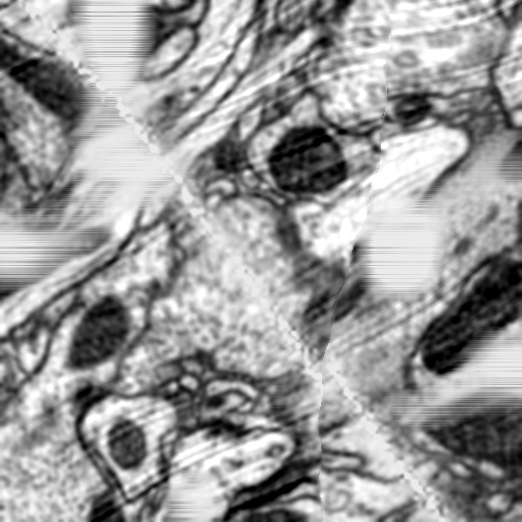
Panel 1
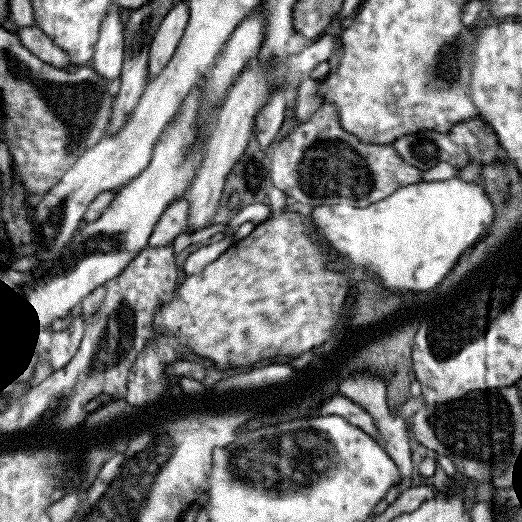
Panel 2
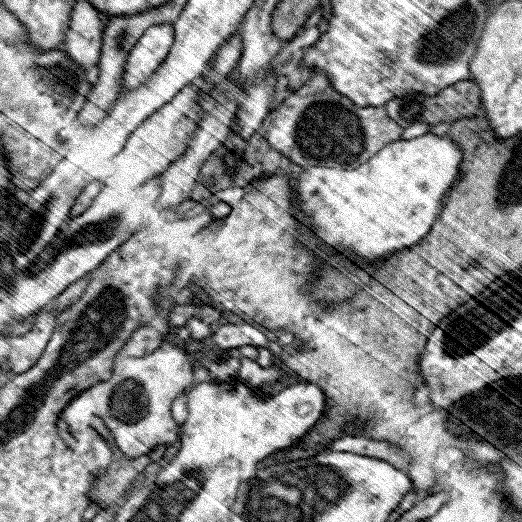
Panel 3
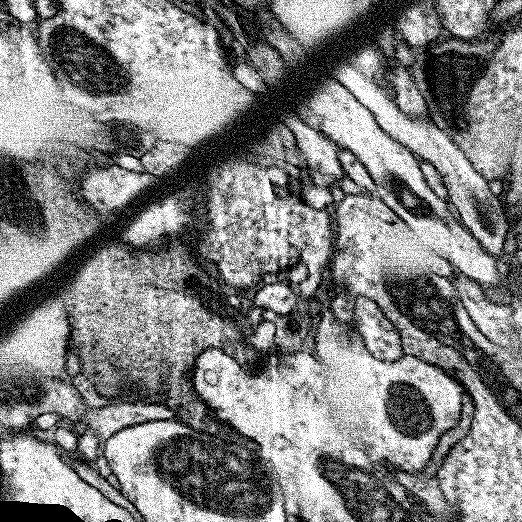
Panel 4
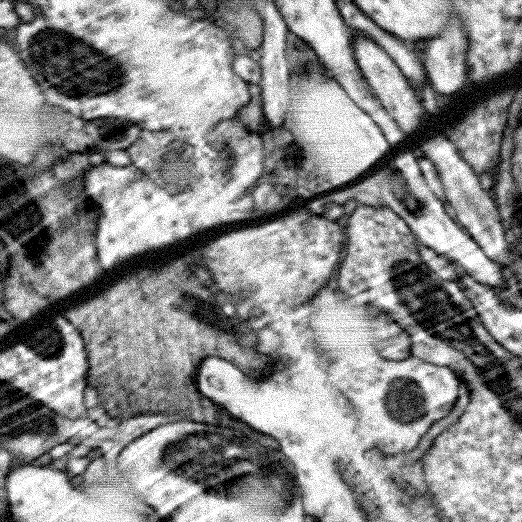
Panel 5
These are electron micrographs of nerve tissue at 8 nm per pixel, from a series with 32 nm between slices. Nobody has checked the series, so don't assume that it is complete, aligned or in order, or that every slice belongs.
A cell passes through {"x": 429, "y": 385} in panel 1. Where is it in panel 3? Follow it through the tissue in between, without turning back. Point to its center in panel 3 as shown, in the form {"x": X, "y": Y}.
{"x": 520, "y": 323}

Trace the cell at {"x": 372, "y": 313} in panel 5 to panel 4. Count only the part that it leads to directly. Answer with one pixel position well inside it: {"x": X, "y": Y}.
{"x": 383, "y": 343}

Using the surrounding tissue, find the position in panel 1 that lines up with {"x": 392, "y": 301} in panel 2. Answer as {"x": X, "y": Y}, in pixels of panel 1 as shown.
{"x": 356, "y": 271}

